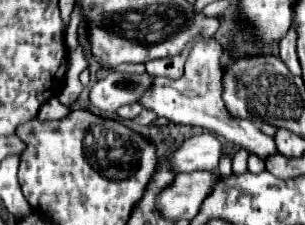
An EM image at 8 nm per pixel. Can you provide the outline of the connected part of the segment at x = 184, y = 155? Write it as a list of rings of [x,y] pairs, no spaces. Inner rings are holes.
[[[200,133],[186,139],[174,153],[172,169],[176,173],[190,173],[196,169],[218,171],[218,161],[222,157],[222,143],[214,133]]]

